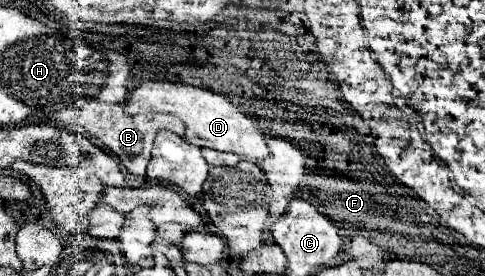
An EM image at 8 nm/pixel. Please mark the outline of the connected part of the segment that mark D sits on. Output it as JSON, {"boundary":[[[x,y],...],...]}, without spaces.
{"boundary":[[[155,80],[149,84],[143,82],[141,86],[129,90],[125,108],[129,114],[157,112],[157,114],[177,116],[185,124],[183,138],[193,146],[207,146],[219,152],[233,152],[241,160],[251,160],[251,162],[259,162],[269,156],[265,136],[257,128],[257,118],[245,116],[237,104],[231,104],[231,100],[221,94],[213,94],[209,90],[193,88],[181,82]]]}

